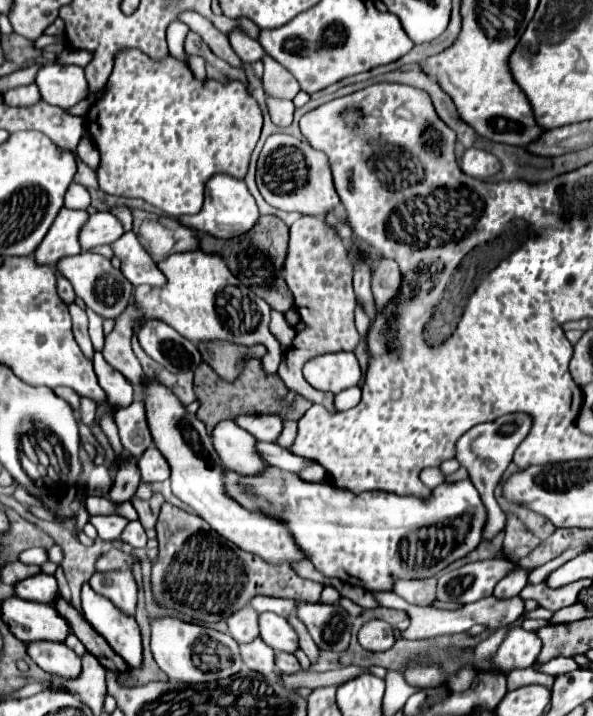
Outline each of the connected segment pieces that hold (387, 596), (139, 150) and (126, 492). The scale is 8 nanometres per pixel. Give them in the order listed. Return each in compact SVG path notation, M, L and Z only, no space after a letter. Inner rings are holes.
M377 592L375 598L381 602L381 606L387 608L395 608L395 610L403 610L407 612L411 624L409 628L403 632L405 640L423 640L423 638L435 638L435 636L445 636L445 634L459 634L459 632L467 632L471 626L475 624L483 624L487 630L497 630L501 626L511 626L515 620L519 620L525 612L525 604L523 600L517 598L509 598L509 600L497 600L497 598L483 598L481 602L473 602L473 604L465 604L457 610L441 610L441 608L433 608L433 606L413 606L405 600L401 600L401 596L397 596L395 592Z
M125 48L125 50L119 50L115 54L115 60L113 60L113 72L109 76L109 82L105 86L105 94L101 96L101 100L93 102L93 106L89 108L89 112L85 114L85 130L87 134L91 136L93 144L97 146L99 150L99 166L97 166L97 180L99 180L99 188L107 194L115 194L115 196L125 196L125 198L141 198L157 208L161 208L165 214L169 216L183 216L183 214L197 214L203 206L203 186L205 182L213 176L213 174L229 174L229 176L235 176L235 178L243 178L247 174L247 166L249 166L249 156L251 156L261 134L263 126L263 113L259 107L257 101L253 96L245 90L245 84L241 82L227 82L227 84L221 84L217 80L211 80L207 78L205 82L197 80L191 72L191 68L177 60L175 56L165 56L161 60L153 60L149 58L147 54L143 54L141 50L137 48Z
M129 458L129 462L125 462L125 466L121 466L121 470L115 476L115 482L107 494L107 498L113 504L123 504L127 502L135 490L139 486L139 474L137 474L137 462L133 458Z

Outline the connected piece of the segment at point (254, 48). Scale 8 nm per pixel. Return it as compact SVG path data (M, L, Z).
M233 28L227 36L229 36L229 42L231 42L235 54L244 64L257 62L265 56L265 52L261 50L261 44L257 40L253 40L245 30Z

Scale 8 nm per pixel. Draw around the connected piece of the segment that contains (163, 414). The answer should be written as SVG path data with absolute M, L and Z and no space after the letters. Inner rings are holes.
M145 382L143 386L143 402L147 412L147 424L151 430L151 438L155 448L163 454L171 468L171 488L173 494L189 504L213 530L217 530L223 538L237 544L241 550L261 556L265 562L297 562L303 560L305 554L297 550L293 538L287 532L287 526L261 514L249 512L237 502L233 502L223 490L221 468L217 464L217 452L209 442L209 434L205 424L191 412L187 412L185 404L161 382Z

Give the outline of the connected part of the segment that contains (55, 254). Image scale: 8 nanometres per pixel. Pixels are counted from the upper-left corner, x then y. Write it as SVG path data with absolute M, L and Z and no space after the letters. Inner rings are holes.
M61 210L57 214L53 226L49 228L49 234L45 236L45 242L37 246L33 252L37 264L51 264L55 266L63 256L73 256L79 254L79 242L77 234L81 230L81 222L85 222L89 214L85 210Z

